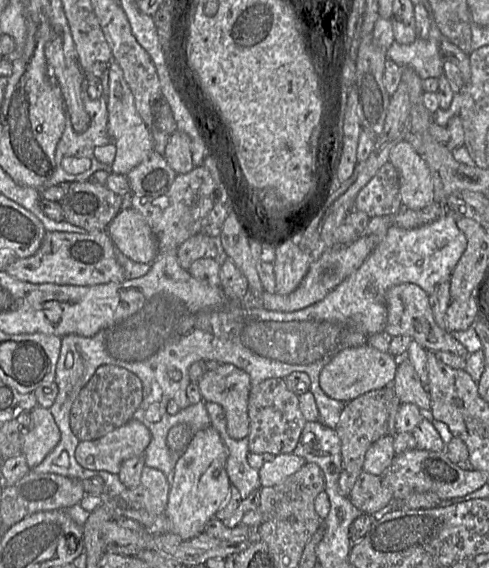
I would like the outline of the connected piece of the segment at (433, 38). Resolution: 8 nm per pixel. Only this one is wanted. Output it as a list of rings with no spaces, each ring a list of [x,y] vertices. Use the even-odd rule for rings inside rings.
[[[431,20],[427,39],[416,38],[411,44],[393,44],[387,49],[387,58],[400,67],[412,68],[422,80],[439,78],[443,75],[444,61],[441,57],[439,42],[442,35]]]

